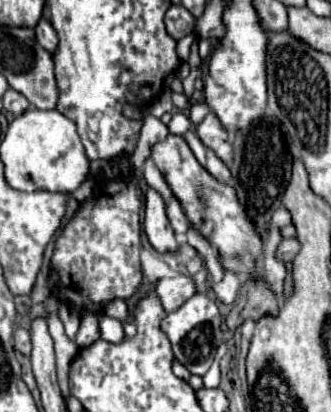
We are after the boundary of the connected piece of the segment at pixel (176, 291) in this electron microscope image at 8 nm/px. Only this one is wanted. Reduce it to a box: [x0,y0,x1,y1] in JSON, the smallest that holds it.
[156,275,196,313]

